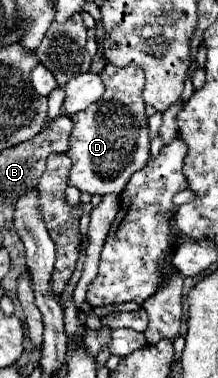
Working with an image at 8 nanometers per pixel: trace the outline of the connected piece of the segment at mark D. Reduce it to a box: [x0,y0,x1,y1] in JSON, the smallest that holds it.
[68,63,150,195]

